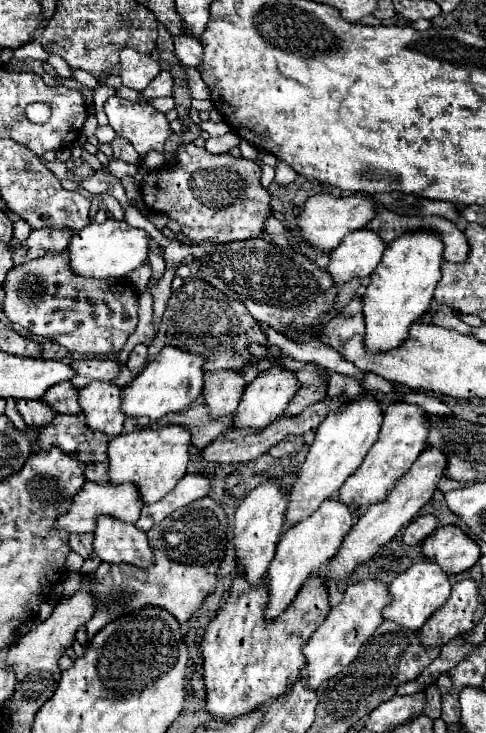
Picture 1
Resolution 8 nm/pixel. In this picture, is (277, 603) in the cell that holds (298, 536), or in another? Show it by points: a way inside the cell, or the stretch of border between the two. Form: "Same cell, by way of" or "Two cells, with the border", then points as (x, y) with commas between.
Same cell, by way of (284, 570)

